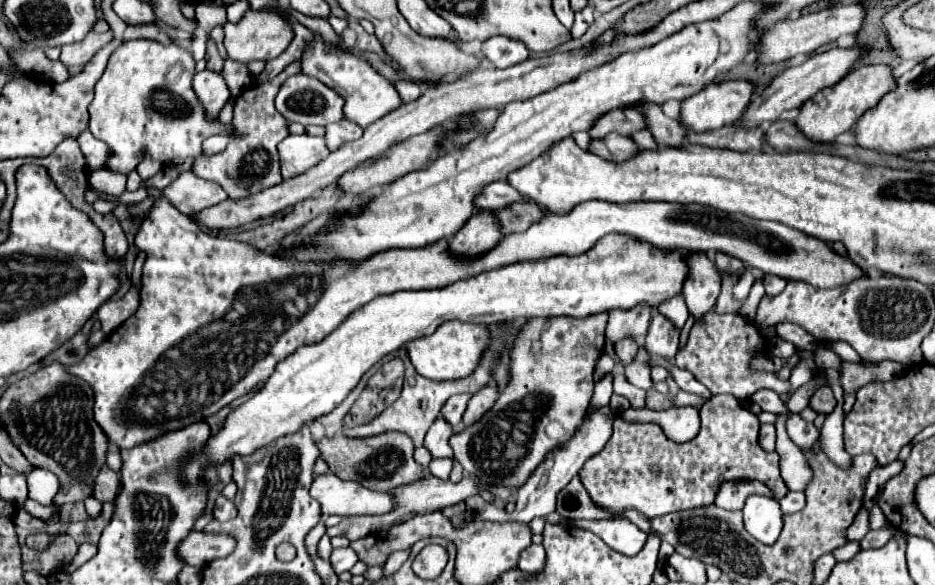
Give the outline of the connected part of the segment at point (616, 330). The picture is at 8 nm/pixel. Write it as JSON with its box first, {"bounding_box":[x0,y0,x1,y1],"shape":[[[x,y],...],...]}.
{"bounding_box":[605,303,651,343],"shape":[[[641,303],[641,307],[633,307],[631,311],[609,311],[605,337],[613,343],[619,341],[621,337],[641,339],[647,335],[649,319],[651,319],[651,307],[645,307],[645,303]]]}

